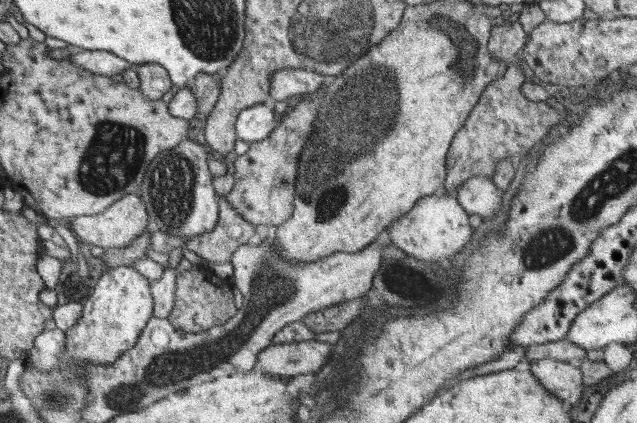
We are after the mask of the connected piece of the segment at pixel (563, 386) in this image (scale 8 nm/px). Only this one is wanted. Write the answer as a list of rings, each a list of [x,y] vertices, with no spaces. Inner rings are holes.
[[[554,359],[530,360],[529,364],[532,374],[555,397],[569,405],[576,405],[582,398],[584,384],[578,367]]]

